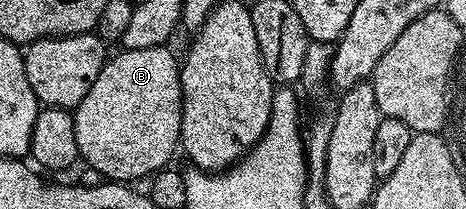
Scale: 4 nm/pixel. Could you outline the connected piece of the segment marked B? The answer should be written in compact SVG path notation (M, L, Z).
M159 46L157 48L149 48L148 50L132 50L127 48L119 51L119 56L111 55L107 59L106 65L100 70L100 74L96 74L96 82L92 82L92 90L88 90L88 94L84 94L84 98L79 102L77 108L73 109L72 115L74 125L76 126L76 146L78 147L78 155L94 172L99 172L99 177L105 178L110 182L134 182L130 180L138 180L149 178L155 172L161 172L163 168L171 163L170 160L180 148L182 138L182 78L180 75L180 64L174 56L169 52L169 47Z

